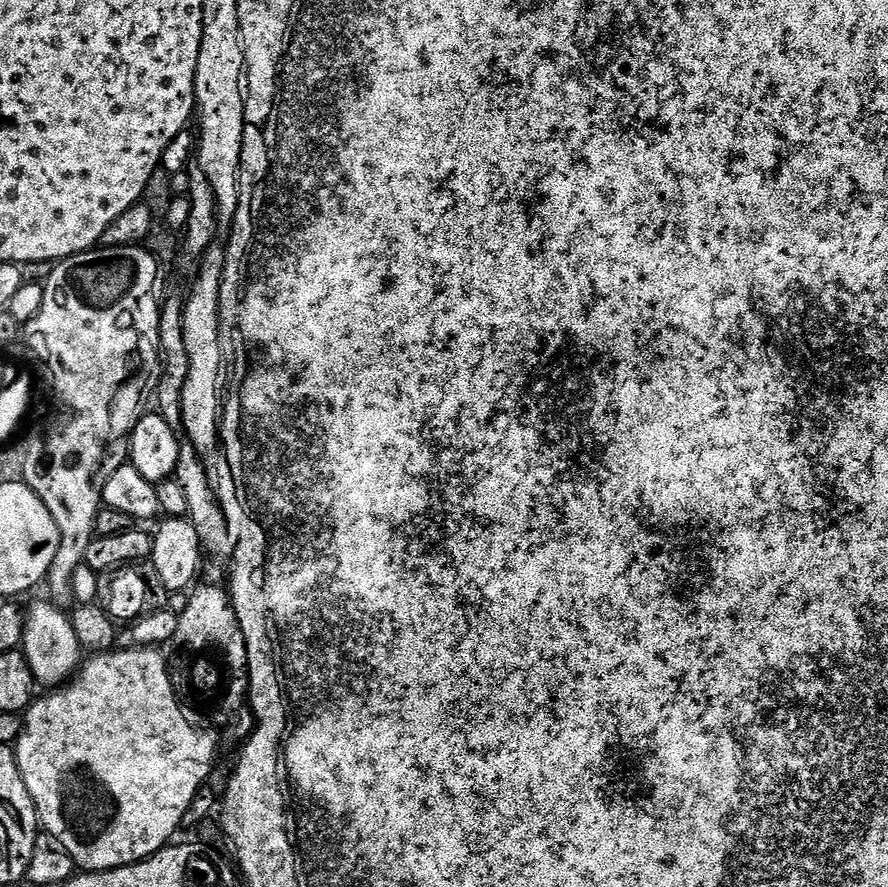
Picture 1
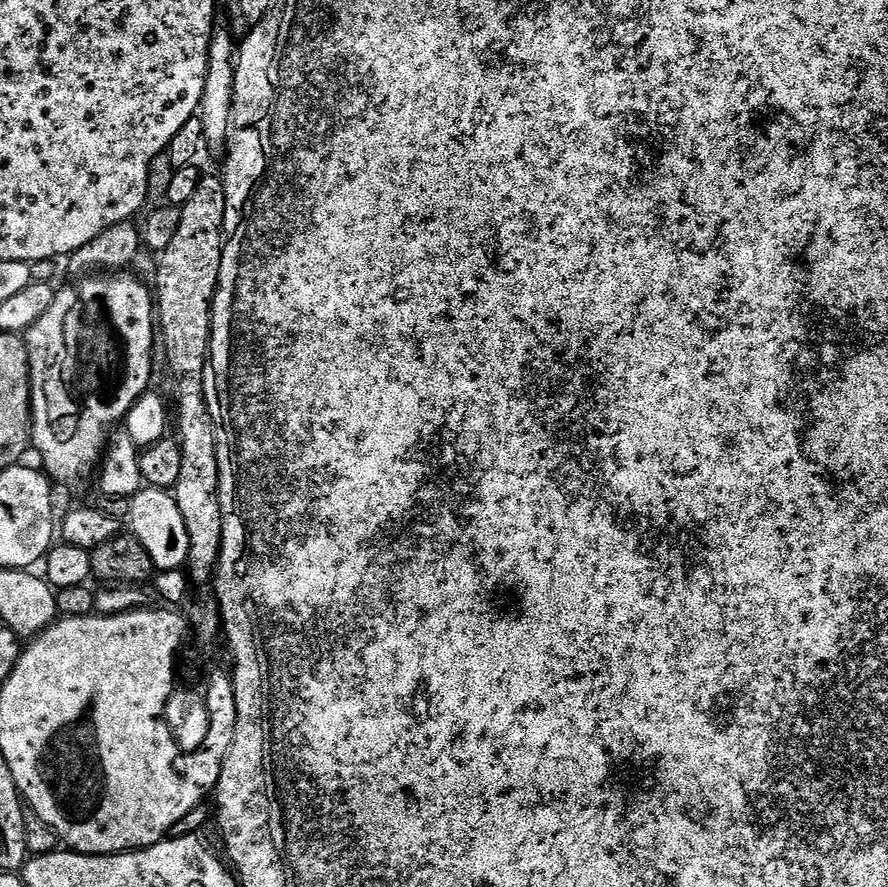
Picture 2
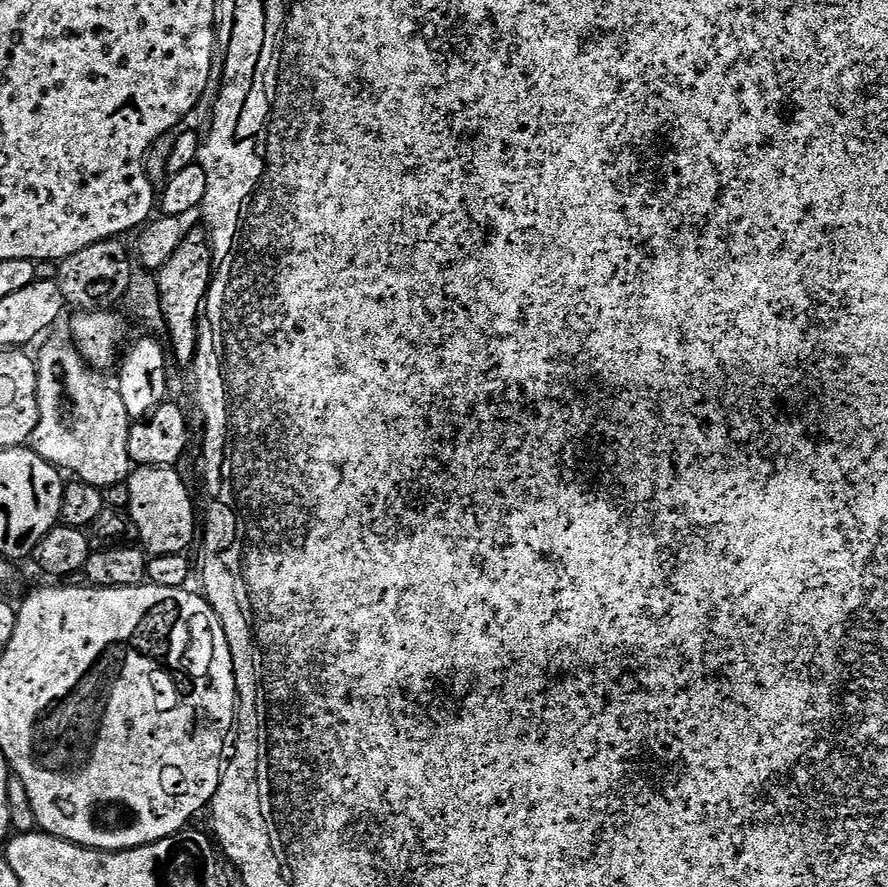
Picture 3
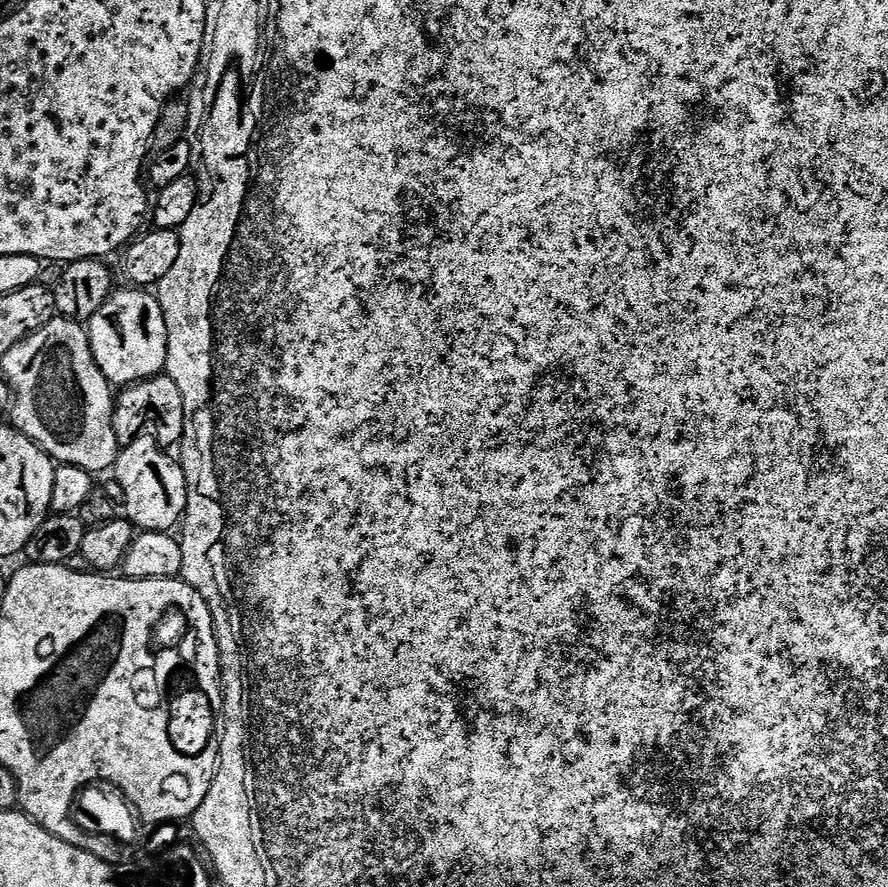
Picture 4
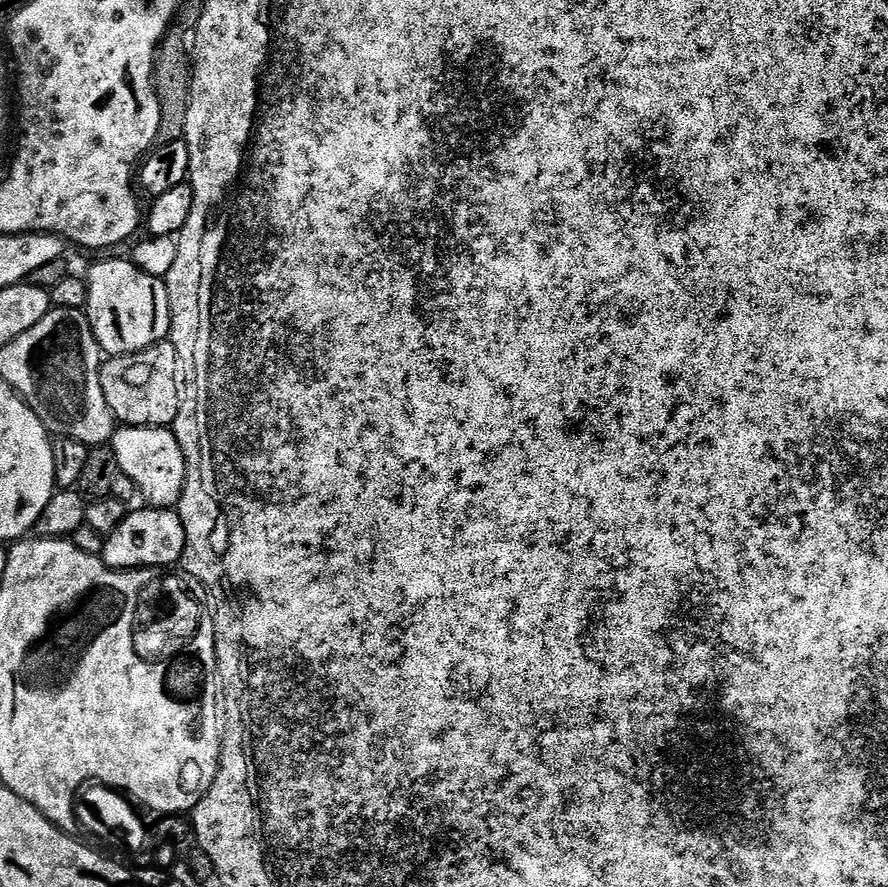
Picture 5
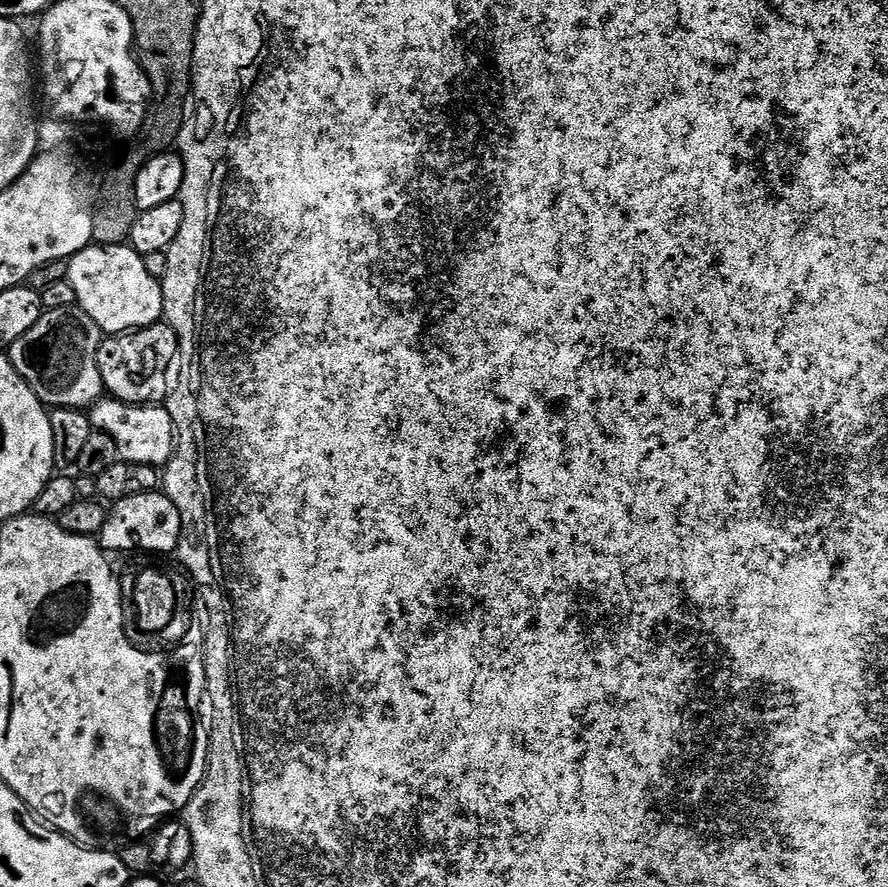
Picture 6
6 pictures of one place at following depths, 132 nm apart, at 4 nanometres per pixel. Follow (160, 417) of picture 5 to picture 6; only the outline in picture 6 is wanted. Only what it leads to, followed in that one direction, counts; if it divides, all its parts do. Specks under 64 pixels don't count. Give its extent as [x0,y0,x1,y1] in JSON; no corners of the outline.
[96,322,180,406]

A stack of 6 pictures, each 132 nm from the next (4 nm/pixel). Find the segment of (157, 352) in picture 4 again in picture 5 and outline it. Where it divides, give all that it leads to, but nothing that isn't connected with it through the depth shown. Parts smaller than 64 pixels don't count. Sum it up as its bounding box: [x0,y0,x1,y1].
[84,259,171,356]

